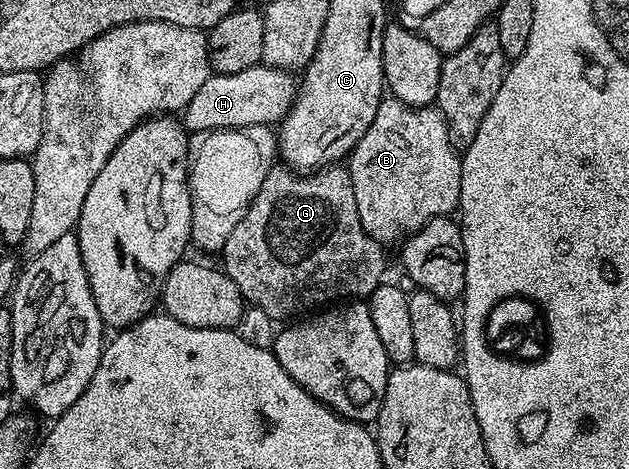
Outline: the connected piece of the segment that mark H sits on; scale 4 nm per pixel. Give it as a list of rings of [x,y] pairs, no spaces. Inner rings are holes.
[[[261,63],[248,67],[248,71],[212,75],[181,110],[180,120],[190,133],[209,133],[212,129],[247,129],[253,125],[277,126],[294,106],[294,96],[298,93],[295,78],[293,81],[290,77],[293,76],[285,69],[273,69]]]

